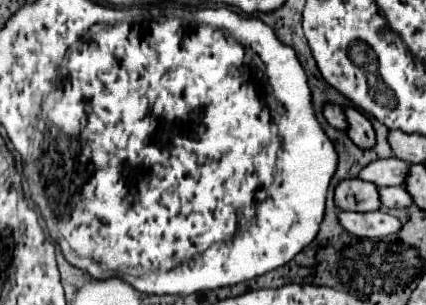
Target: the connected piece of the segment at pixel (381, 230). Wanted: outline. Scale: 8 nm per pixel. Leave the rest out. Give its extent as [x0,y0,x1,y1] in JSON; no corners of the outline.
[337,210,401,238]

